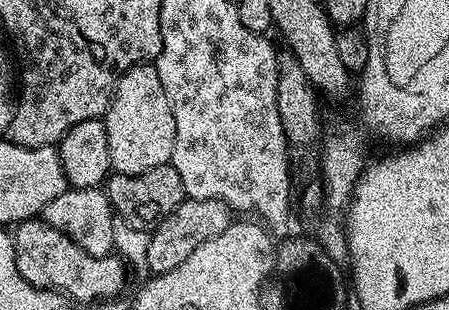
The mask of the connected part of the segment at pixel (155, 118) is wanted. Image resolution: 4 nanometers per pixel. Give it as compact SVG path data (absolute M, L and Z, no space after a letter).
M153 63L135 64L118 79L104 119L108 130L110 166L114 172L135 176L170 162L176 142L176 118L172 118L172 106L168 102L168 94L164 94L164 86L160 82L157 67Z

